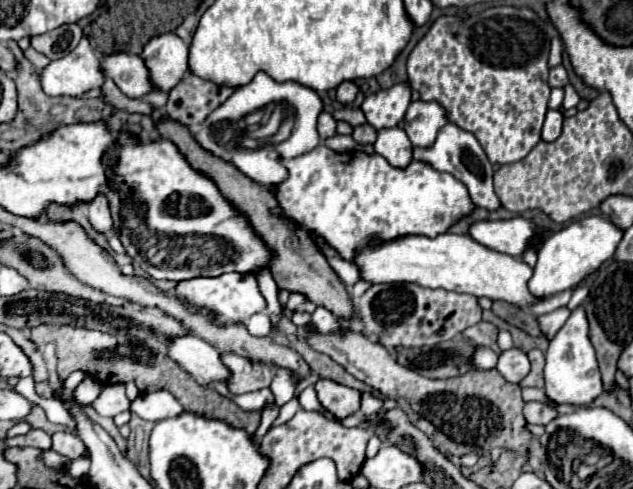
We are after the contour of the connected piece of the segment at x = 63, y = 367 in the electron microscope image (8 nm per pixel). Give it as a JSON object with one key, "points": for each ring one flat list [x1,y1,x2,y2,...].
{"points":[[38,325,30,329,30,339,38,345,56,343,60,379,66,379,72,371,84,371,96,377,98,381,102,381,104,385,134,381,140,393,166,389,184,405,186,411,196,415,206,415,208,419,222,419,224,423,230,423,230,427,242,427,244,431,254,433,260,425,260,411,244,411,232,399,220,395,218,391,198,385,194,377,186,373,176,361,172,361,164,351,140,345,138,339,130,339,126,335,102,333,86,327,74,327,74,325]]}

